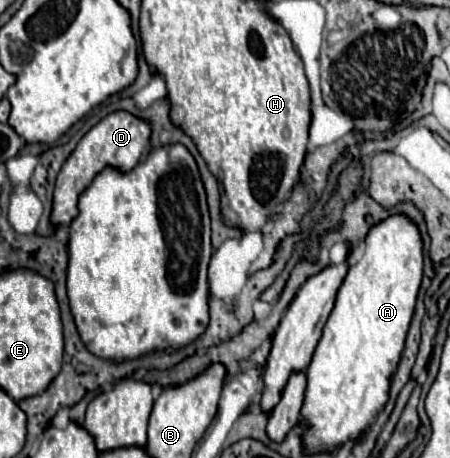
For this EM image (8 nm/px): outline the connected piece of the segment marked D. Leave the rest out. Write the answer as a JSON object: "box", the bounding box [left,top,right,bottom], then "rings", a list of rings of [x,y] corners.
{"box":[51,111,151,225],"rings":[[[115,111],[103,117],[97,125],[93,125],[83,139],[77,143],[75,151],[69,155],[65,165],[59,171],[59,179],[55,185],[55,199],[53,199],[53,213],[51,221],[55,225],[61,223],[71,223],[77,217],[77,199],[81,191],[93,181],[97,171],[101,171],[105,165],[113,165],[121,171],[133,169],[141,155],[143,149],[147,151],[151,145],[151,123],[143,117],[137,117],[129,111]]]}

